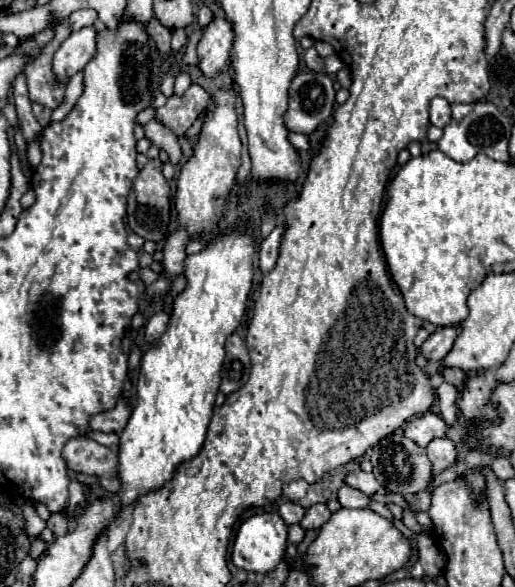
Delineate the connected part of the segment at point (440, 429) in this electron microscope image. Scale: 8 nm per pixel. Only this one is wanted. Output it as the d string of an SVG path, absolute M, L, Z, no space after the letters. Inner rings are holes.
M425 412L419 418L413 418L405 426L405 436L419 446L427 446L433 438L443 438L447 434L447 424L441 416L433 412Z

